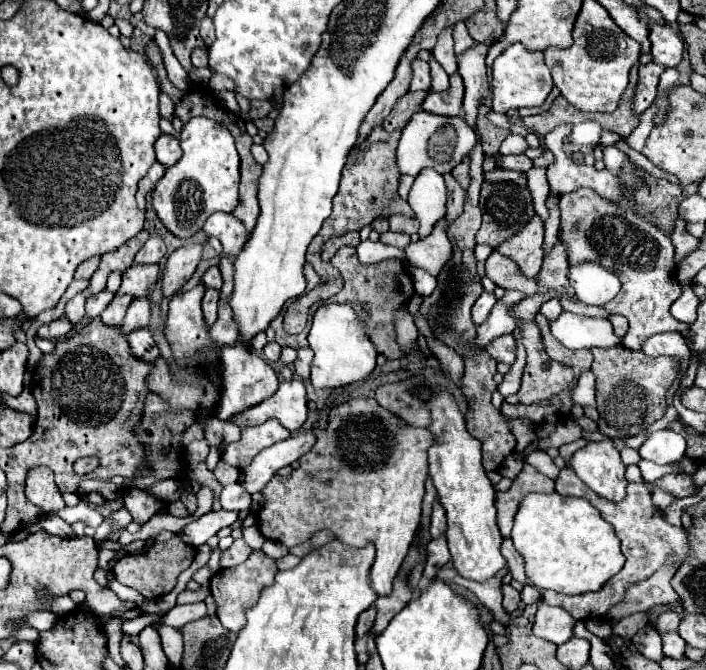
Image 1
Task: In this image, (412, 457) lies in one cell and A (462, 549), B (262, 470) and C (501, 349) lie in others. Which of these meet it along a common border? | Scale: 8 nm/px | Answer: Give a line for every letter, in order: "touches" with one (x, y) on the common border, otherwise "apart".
A: touches (427, 450)
B: touches (311, 446)
C: apart

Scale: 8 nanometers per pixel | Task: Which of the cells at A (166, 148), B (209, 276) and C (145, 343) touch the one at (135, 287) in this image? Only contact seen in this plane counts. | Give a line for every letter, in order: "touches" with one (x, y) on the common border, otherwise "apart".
A: apart
B: apart
C: apart

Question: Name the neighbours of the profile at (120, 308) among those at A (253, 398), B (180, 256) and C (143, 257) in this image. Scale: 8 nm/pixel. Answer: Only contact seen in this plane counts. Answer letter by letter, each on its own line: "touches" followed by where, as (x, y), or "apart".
A: apart
B: apart
C: apart

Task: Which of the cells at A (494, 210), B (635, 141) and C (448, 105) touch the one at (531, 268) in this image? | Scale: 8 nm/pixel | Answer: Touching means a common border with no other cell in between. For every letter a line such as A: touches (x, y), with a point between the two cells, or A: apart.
A: touches (514, 233)
B: apart
C: apart

